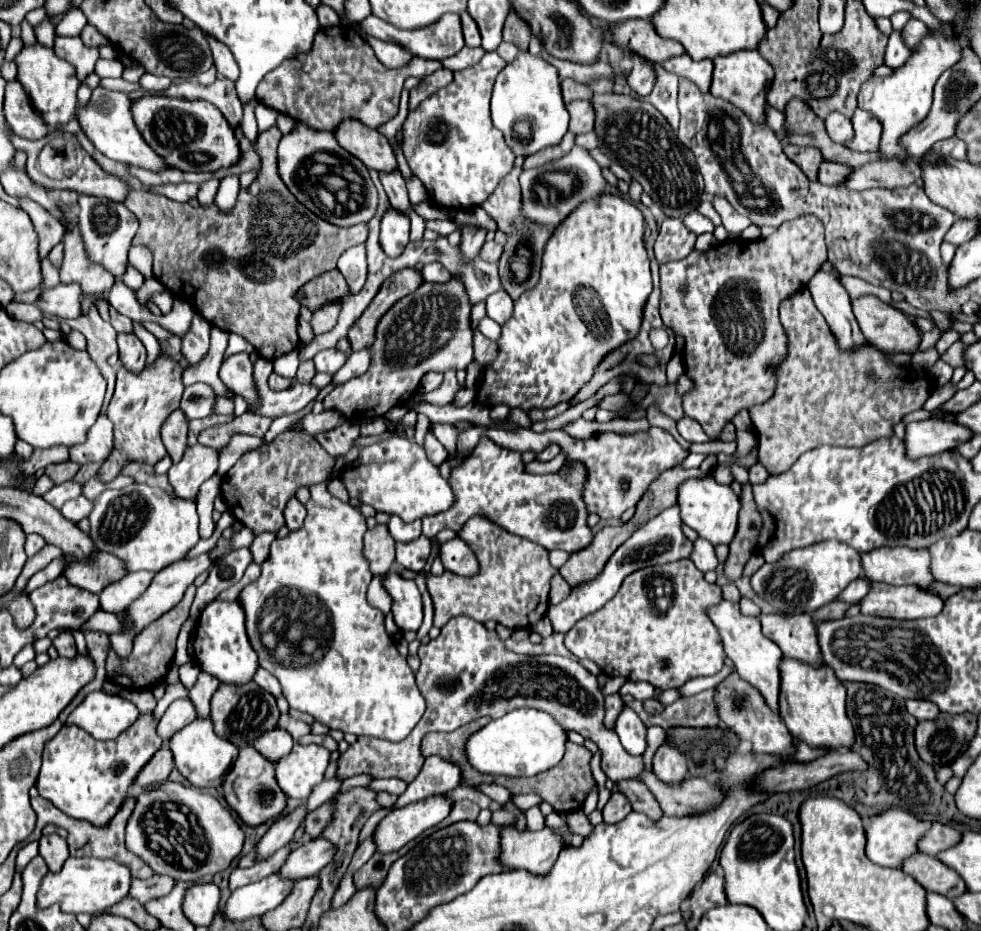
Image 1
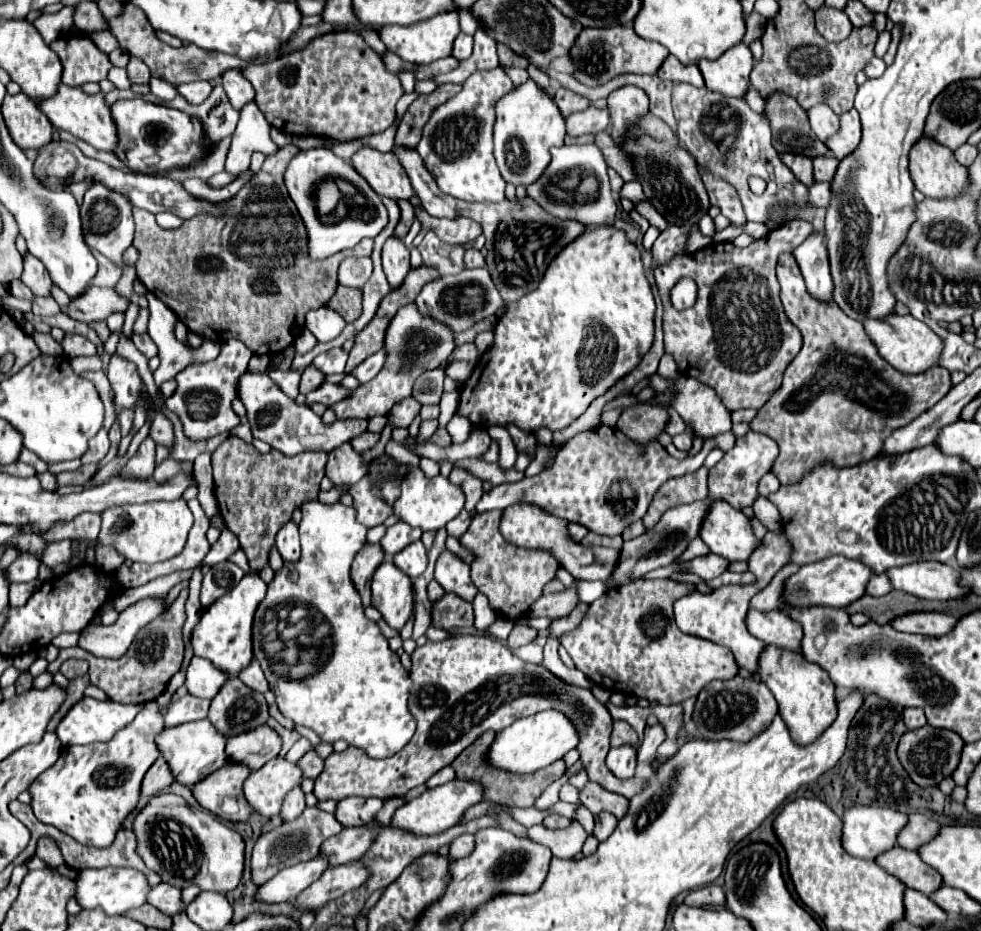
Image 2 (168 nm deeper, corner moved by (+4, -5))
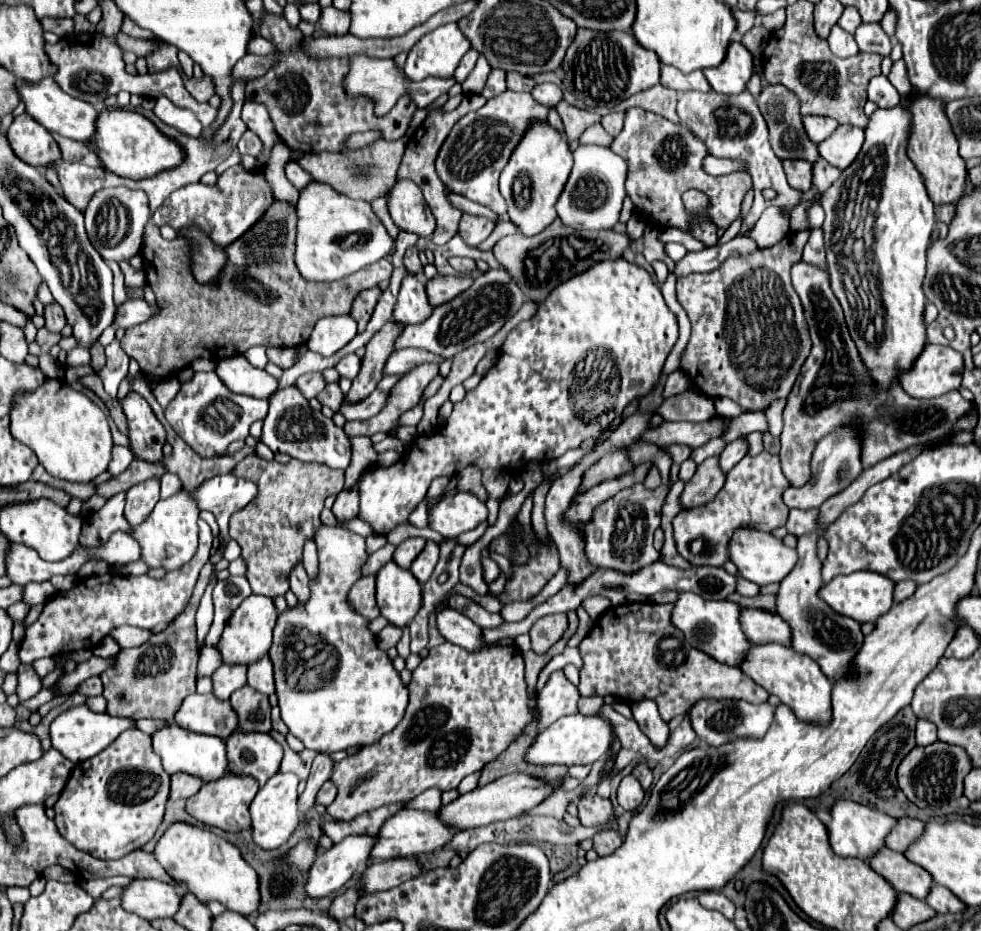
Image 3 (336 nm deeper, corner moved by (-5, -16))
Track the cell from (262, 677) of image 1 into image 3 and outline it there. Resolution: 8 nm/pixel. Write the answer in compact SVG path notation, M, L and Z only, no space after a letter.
M263 656L261 660L253 662L249 666L249 674L247 674L247 684L259 692L265 692L267 696L275 692L275 684L273 684L273 664L269 660L269 656Z

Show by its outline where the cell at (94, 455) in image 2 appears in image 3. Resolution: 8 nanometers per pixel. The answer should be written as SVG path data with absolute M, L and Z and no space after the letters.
M115 446L115 448L113 448L113 460L111 460L111 464L109 464L109 472L111 472L113 476L125 472L127 466L131 464L131 460L133 460L133 454L131 454L131 450L129 450L127 446Z

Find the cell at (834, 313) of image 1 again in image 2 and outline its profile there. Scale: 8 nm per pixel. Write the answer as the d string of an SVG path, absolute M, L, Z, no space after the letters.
M812 233L812 237L808 237L808 241L804 241L794 251L794 257L800 265L808 293L820 303L832 303L834 301L834 297L832 297L834 283L832 283L828 251L826 251L826 243L824 243L822 235Z

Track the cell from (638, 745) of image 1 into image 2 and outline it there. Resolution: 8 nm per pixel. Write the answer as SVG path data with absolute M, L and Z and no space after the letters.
M628 743L612 747L606 757L606 765L616 773L616 777L632 777L636 769L636 747Z

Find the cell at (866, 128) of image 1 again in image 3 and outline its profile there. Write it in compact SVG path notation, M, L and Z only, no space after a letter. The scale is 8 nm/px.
M841 124L829 138L825 138L821 144L817 144L817 152L821 158L825 158L835 168L845 170L859 154L863 140L865 140L865 134L861 128Z

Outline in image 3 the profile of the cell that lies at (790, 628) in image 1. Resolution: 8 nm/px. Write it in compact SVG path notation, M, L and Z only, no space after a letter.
M741 608L741 630L751 644L777 642L789 646L791 628L779 614L759 610L759 608Z

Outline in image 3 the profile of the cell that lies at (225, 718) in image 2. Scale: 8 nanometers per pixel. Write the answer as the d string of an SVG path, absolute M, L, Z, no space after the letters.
M243 686L231 694L233 710L239 716L241 730L247 732L269 732L271 718L269 718L269 698L249 686Z

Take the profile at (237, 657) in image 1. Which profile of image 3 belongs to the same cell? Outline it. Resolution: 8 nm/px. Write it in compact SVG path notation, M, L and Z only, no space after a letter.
M257 594L247 596L241 602L241 606L227 620L227 626L225 626L223 636L219 640L219 650L223 654L223 662L225 664L245 664L245 666L249 666L249 664L257 662L261 656L265 656L271 648L271 634L273 634L277 616L279 616L279 612L277 612L271 598L257 596Z

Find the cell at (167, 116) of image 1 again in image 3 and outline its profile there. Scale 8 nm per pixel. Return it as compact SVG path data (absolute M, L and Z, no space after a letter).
M119 108L101 110L97 116L91 144L101 160L101 166L123 178L141 180L157 176L157 172L181 164L181 148L177 146L177 142L163 136L145 116L131 110L119 110Z

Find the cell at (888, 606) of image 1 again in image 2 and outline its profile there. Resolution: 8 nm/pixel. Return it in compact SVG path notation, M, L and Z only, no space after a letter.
M936 611L904 613L890 621L890 625L896 631L920 633L920 635L930 635L930 637L940 637L948 633L948 629L952 629L954 623L956 623L956 617L946 615L946 613L936 613Z

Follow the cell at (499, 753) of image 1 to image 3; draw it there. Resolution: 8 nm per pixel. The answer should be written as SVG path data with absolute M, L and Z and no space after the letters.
M571 714L557 722L553 722L549 728L541 730L537 736L537 742L533 742L533 748L527 752L527 760L533 764L563 764L563 766L589 766L595 764L599 758L607 756L611 742L615 738L613 724L601 716L583 716L583 714Z

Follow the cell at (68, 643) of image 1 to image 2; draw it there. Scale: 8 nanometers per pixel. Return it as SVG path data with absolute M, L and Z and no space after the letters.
M68 659L60 667L60 673L66 675L68 679L74 679L78 675L84 675L86 671L88 671L88 663L86 661L80 661L80 659Z

